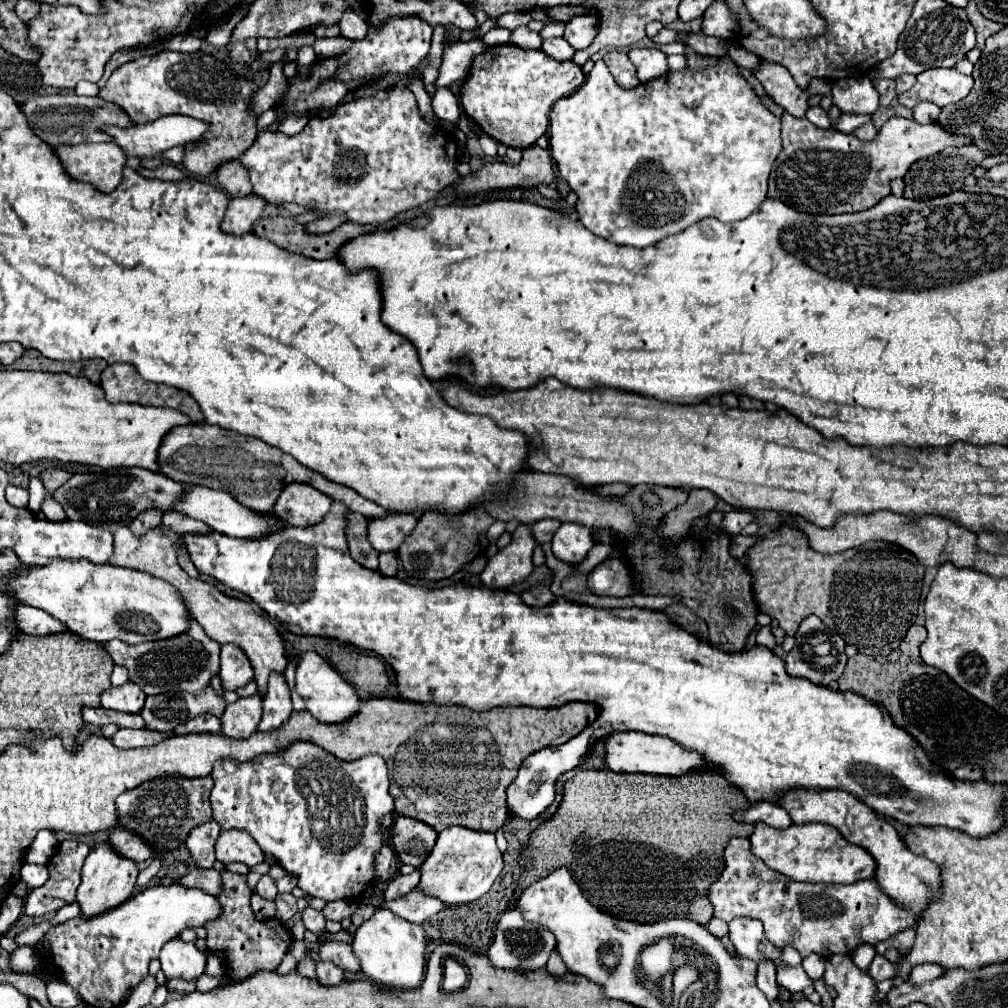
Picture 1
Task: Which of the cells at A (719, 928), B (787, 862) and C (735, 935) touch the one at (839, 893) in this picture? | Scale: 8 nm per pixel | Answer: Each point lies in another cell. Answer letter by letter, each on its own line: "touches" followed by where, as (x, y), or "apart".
A: touches (721, 919)
B: touches (800, 881)
C: touches (767, 937)

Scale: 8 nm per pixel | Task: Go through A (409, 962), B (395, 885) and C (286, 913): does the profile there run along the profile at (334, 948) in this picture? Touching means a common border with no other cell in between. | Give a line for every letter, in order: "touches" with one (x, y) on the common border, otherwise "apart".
A: touches (356, 957)
B: apart
C: apart

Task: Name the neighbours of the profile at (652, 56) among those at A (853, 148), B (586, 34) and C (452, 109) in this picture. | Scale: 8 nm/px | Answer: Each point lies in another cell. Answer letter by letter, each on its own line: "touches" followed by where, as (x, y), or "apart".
A: apart
B: apart
C: apart

